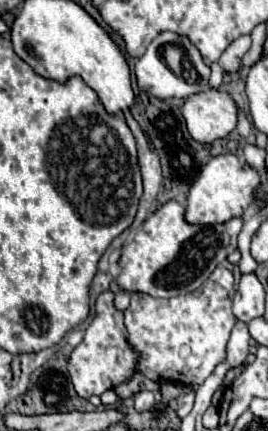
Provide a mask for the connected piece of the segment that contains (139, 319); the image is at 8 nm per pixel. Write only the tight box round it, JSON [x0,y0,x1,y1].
[124,266,236,386]

